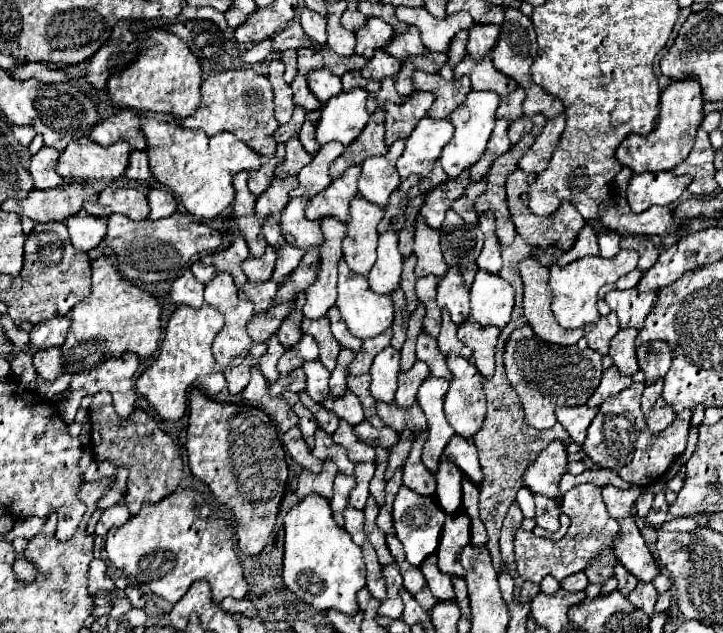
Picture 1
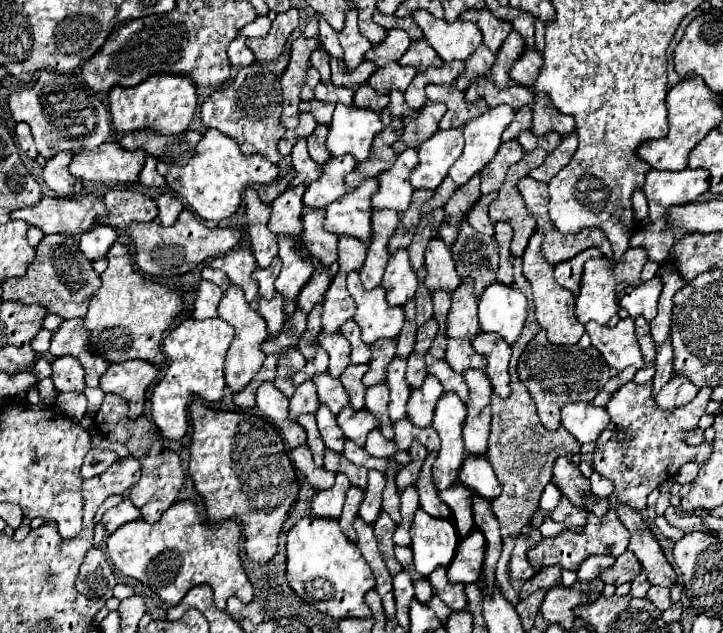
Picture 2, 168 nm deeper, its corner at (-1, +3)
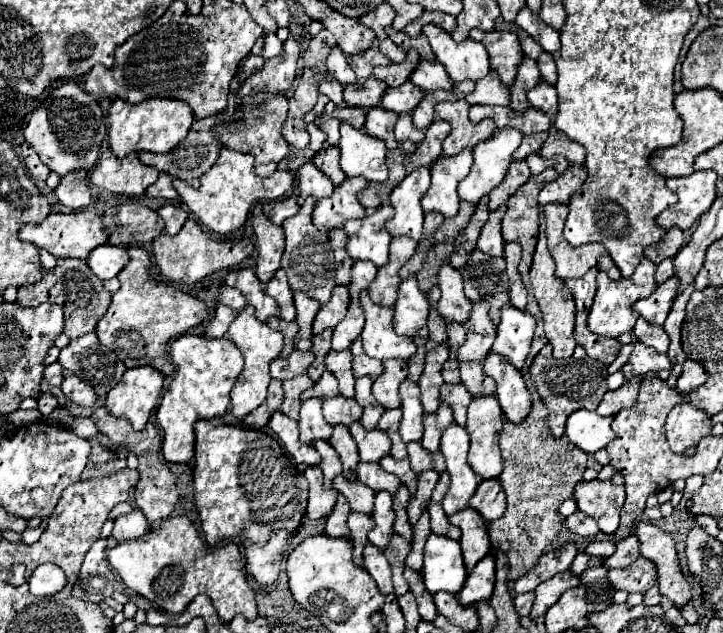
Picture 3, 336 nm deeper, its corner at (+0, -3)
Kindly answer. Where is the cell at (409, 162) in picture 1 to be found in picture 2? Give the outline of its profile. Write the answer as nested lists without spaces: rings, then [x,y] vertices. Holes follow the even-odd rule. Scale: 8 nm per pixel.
[[[449,129],[437,131],[431,139],[419,147],[419,167],[411,173],[411,185],[415,189],[435,191],[449,175],[449,167],[463,153],[463,131]]]

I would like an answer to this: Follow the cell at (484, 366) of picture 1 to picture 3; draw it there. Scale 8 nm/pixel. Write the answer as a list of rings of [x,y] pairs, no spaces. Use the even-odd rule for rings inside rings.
[[[494,351],[486,355],[482,365],[484,371],[496,381],[496,397],[506,419],[512,423],[520,423],[528,415],[532,403],[532,395],[528,393],[520,371],[512,367],[506,357],[502,359],[502,355]]]

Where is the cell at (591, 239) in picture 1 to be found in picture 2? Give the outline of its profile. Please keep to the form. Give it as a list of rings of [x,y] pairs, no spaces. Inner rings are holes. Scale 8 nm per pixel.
[[[595,247],[595,249],[587,249],[583,253],[579,253],[577,257],[569,259],[569,261],[563,261],[555,267],[555,279],[561,287],[569,289],[573,295],[579,293],[579,277],[583,275],[583,265],[587,259],[595,259],[595,257],[601,257],[603,253]]]

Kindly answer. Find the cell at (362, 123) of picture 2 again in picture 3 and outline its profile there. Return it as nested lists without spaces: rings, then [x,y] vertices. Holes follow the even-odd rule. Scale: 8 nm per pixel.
[[[340,123],[340,167],[348,177],[364,177],[366,181],[384,181],[386,171],[386,145],[382,139],[368,135],[352,127],[350,123]]]

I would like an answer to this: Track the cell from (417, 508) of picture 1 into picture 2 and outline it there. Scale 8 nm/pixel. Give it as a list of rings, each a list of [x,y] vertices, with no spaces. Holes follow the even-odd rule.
[[[423,509],[415,513],[415,521],[411,527],[413,553],[415,553],[415,569],[419,575],[429,577],[437,567],[451,565],[451,557],[455,557],[455,549],[459,545],[459,535],[449,519],[437,519],[427,515]]]

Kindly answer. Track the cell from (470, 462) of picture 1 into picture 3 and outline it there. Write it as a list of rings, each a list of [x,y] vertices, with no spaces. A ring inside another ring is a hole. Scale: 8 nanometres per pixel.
[[[484,479],[470,497],[470,507],[476,509],[488,523],[502,517],[506,509],[506,495],[496,479]]]

